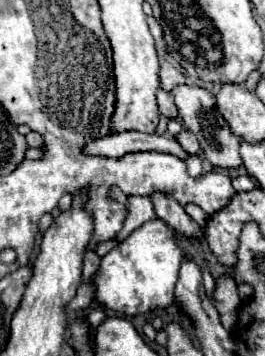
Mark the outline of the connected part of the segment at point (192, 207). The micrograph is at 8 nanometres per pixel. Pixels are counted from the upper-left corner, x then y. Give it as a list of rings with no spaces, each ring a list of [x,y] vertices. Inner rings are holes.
[[[188,204],[185,207],[185,211],[192,217],[199,225],[200,227],[205,227],[206,226],[206,221],[208,221],[208,215],[200,209],[195,204]]]

